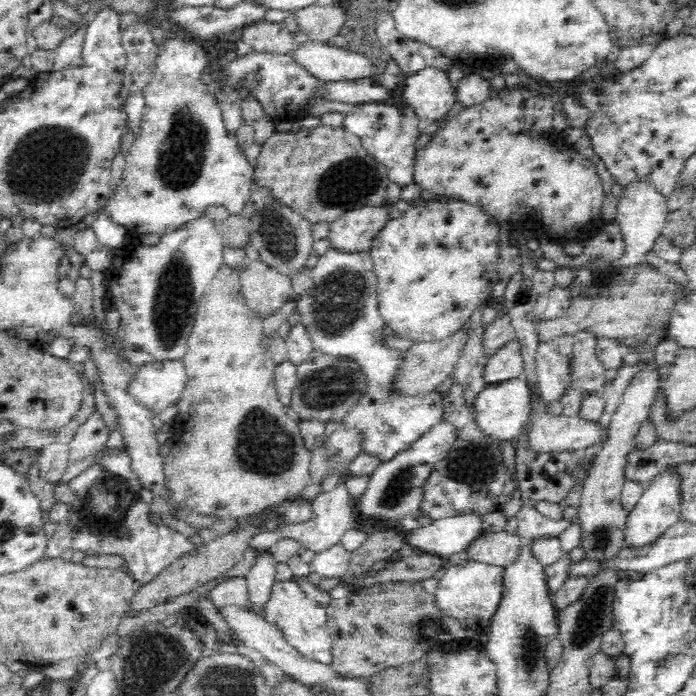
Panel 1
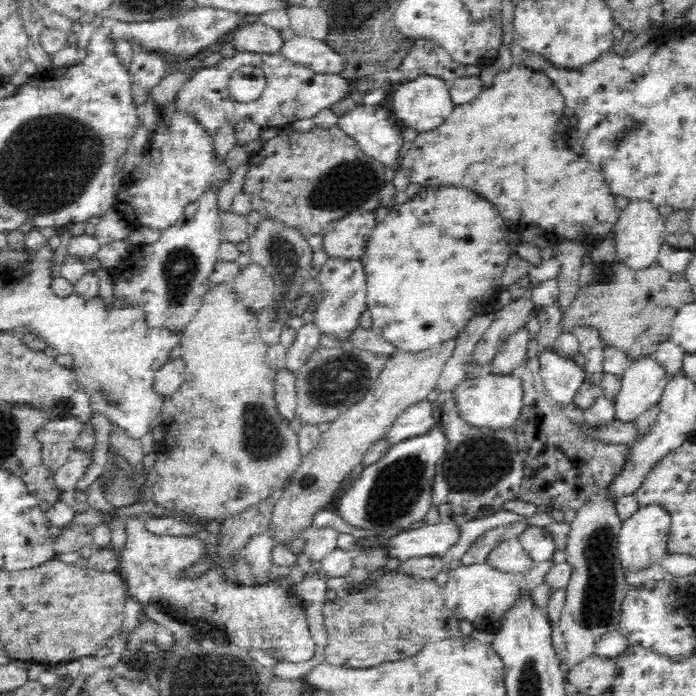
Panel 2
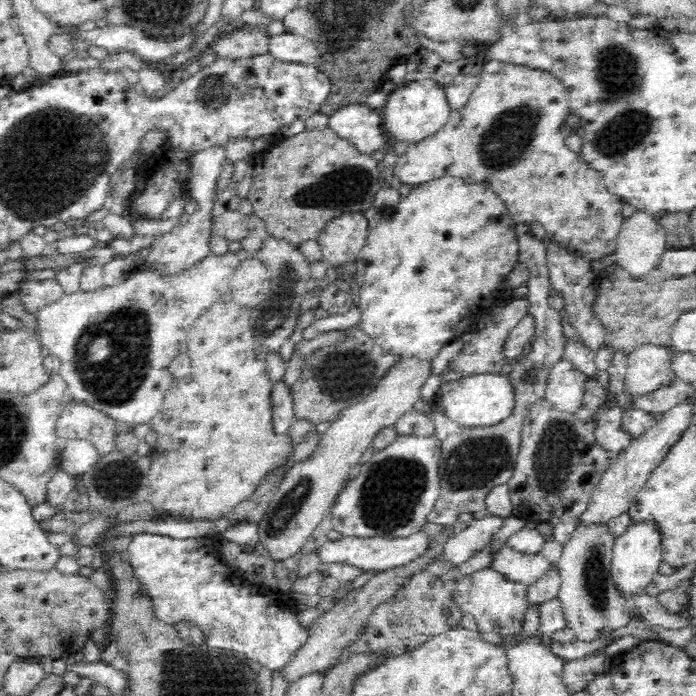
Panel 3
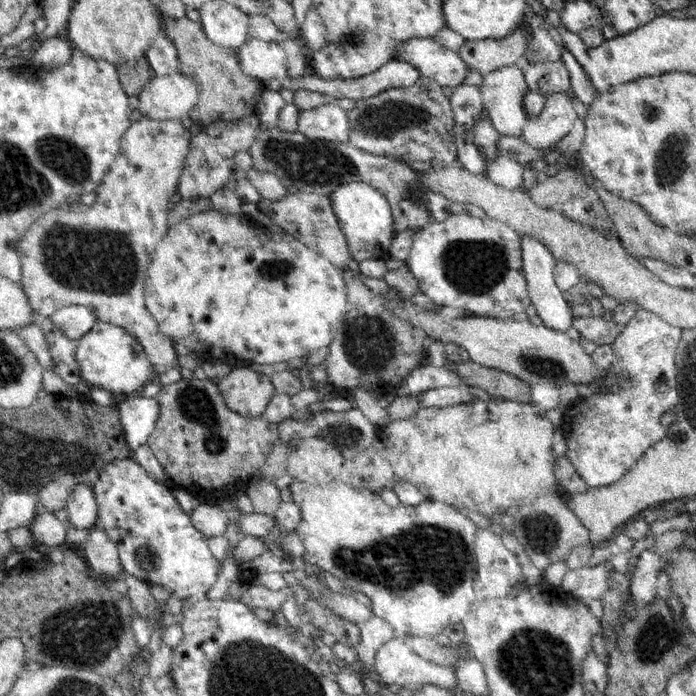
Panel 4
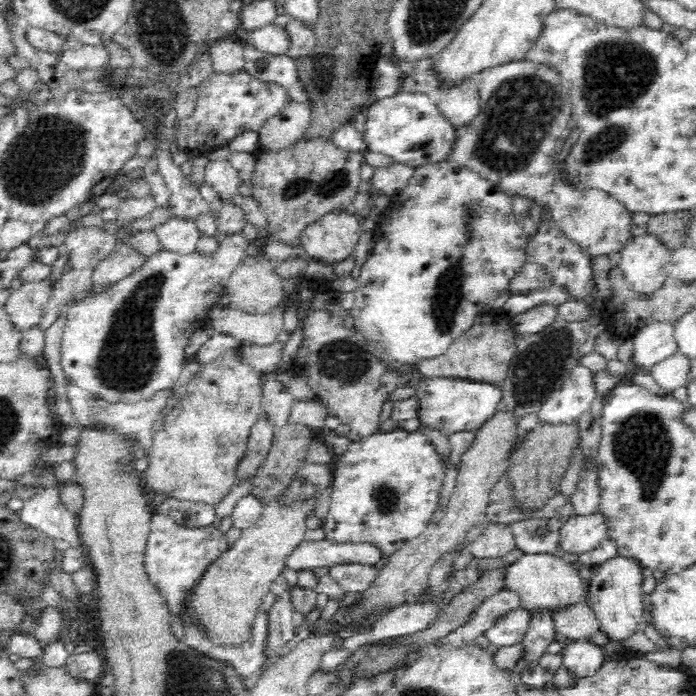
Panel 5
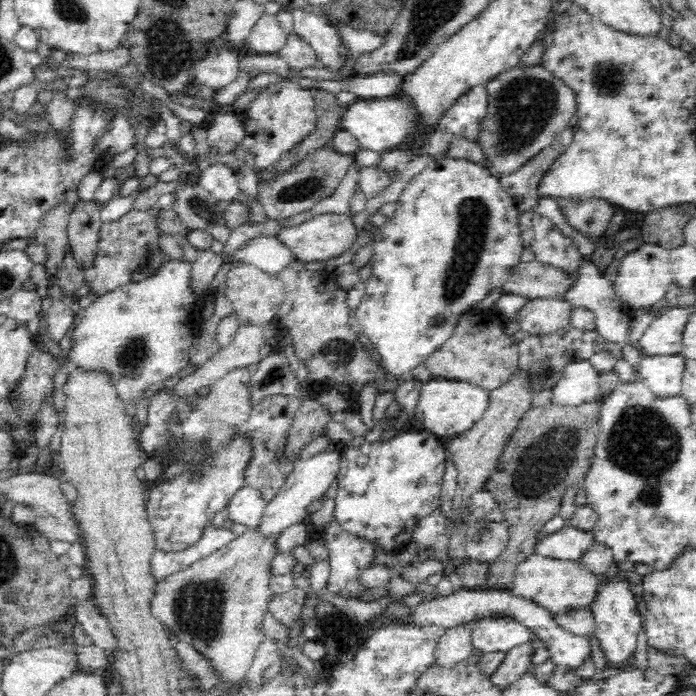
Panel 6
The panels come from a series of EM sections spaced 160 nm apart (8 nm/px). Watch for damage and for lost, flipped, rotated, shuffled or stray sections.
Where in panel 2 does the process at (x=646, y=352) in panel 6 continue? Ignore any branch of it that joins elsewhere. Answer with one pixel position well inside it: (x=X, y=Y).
(x=645, y=381)

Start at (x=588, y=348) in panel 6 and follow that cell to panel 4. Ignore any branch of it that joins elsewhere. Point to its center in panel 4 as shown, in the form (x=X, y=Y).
(x=318, y=166)

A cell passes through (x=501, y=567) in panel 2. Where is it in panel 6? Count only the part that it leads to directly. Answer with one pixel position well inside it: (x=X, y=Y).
(x=558, y=586)

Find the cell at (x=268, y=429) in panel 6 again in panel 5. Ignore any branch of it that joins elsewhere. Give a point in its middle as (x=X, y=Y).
(x=277, y=401)

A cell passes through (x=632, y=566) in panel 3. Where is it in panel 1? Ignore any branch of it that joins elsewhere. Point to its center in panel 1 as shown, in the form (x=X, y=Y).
(x=659, y=507)

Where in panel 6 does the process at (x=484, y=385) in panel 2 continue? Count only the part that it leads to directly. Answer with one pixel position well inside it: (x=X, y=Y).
(x=446, y=409)

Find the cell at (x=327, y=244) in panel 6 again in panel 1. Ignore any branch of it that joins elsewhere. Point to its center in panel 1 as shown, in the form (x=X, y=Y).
(x=353, y=232)

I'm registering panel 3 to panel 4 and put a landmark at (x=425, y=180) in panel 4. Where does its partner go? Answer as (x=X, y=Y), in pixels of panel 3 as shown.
(x=484, y=473)

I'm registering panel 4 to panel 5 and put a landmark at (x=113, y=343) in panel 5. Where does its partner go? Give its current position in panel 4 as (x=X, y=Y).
(x=416, y=573)

